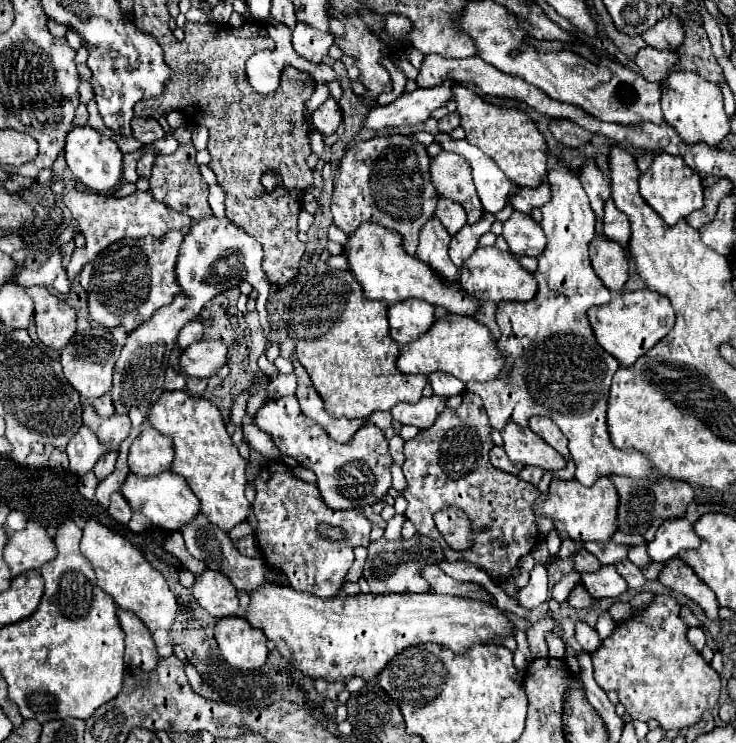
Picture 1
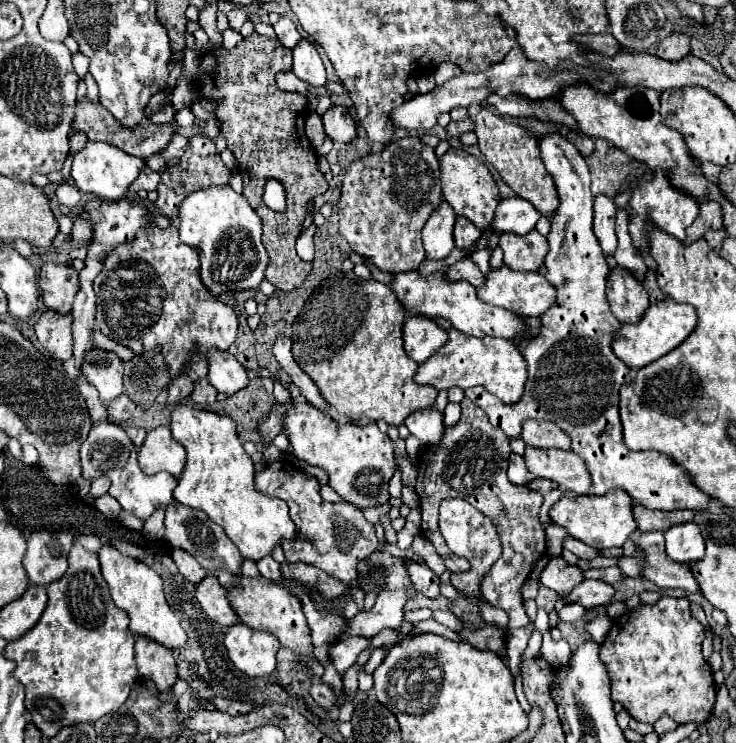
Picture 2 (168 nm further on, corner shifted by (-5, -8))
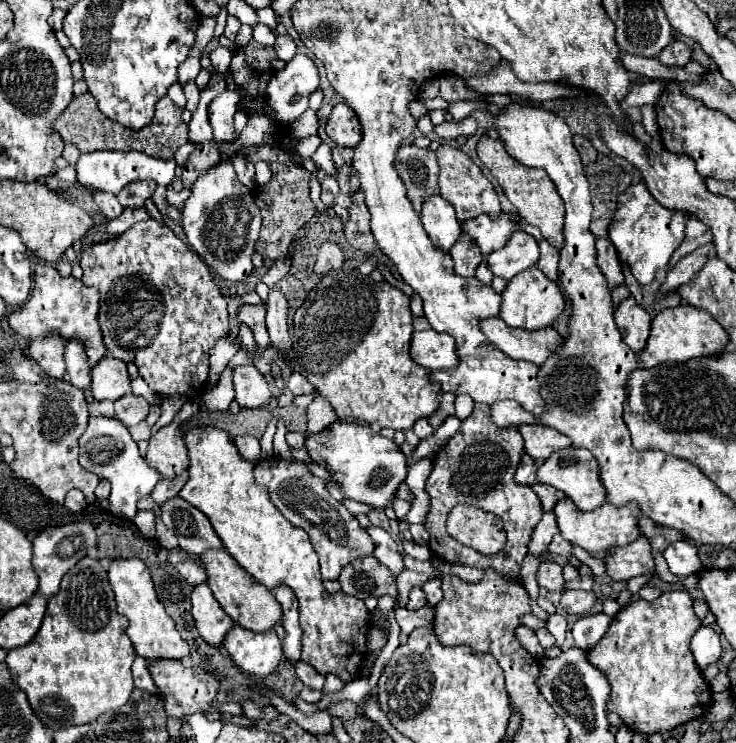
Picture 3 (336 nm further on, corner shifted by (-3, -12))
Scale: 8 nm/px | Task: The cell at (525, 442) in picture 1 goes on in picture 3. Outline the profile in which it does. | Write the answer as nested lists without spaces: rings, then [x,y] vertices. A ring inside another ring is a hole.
[[[564,448],[564,450],[554,452],[550,458],[544,460],[544,464],[538,468],[536,476],[542,484],[550,484],[550,486],[562,490],[580,510],[594,510],[606,502],[604,488],[598,478],[596,458],[586,448]]]

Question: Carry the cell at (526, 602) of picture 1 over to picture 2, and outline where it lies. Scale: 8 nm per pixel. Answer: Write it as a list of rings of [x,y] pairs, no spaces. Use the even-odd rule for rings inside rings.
[[[530,622],[526,628],[508,630],[508,638],[506,638],[506,644],[508,644],[508,668],[510,668],[514,678],[520,674],[522,654],[524,654],[526,646],[528,646],[528,638],[532,634],[532,628],[534,628],[534,624]]]

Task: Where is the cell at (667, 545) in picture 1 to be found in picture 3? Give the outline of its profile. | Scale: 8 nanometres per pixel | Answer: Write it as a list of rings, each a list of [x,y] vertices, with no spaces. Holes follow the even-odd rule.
[[[678,540],[666,548],[664,558],[668,562],[668,568],[676,576],[690,576],[702,568],[698,548],[690,540]]]

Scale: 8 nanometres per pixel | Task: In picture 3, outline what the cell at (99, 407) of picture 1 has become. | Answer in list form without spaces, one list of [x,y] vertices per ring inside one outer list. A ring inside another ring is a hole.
[[[136,394],[122,396],[120,400],[114,402],[114,406],[116,406],[116,418],[128,428],[142,422],[148,414],[148,402]]]

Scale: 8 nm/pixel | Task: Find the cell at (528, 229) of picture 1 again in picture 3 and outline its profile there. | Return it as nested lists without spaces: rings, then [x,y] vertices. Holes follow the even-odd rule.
[[[518,230],[510,236],[504,248],[490,252],[486,262],[488,268],[494,272],[494,276],[510,280],[518,272],[536,266],[538,258],[540,258],[540,250],[536,238],[524,230]]]

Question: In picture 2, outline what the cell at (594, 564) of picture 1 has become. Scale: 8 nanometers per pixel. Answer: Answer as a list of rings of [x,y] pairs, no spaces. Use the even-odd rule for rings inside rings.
[[[552,556],[540,576],[540,584],[544,584],[550,590],[556,590],[560,596],[568,594],[582,580],[582,570],[578,566],[566,564],[562,556]]]

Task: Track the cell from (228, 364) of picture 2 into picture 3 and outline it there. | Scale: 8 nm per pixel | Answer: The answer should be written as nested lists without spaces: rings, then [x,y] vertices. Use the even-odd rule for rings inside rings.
[[[236,366],[232,370],[236,402],[246,408],[264,406],[270,400],[270,388],[264,376],[254,366]]]

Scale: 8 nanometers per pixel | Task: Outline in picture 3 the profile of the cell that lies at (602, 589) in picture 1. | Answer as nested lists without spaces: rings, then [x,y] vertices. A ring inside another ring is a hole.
[[[566,590],[560,604],[568,614],[586,614],[596,604],[596,594],[586,590]]]

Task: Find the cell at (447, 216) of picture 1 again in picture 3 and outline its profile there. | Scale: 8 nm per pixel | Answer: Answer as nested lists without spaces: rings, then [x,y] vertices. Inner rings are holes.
[[[460,236],[450,254],[454,260],[454,272],[460,276],[474,276],[476,266],[482,262],[482,252],[478,252],[478,246],[470,236]]]

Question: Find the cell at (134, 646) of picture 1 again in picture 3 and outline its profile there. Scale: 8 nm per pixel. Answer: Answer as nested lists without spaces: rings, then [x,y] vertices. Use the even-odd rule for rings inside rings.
[[[154,660],[154,664],[150,664],[150,674],[160,690],[166,714],[180,720],[194,712],[206,712],[218,692],[218,680],[214,676],[208,676],[202,668],[186,666],[182,660]]]

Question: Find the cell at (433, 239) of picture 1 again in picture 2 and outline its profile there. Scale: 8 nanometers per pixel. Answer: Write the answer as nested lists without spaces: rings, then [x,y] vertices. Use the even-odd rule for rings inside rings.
[[[442,200],[442,204],[432,212],[428,222],[422,228],[422,240],[426,248],[426,256],[432,260],[446,258],[454,244],[452,244],[452,228],[456,222],[454,208]]]

